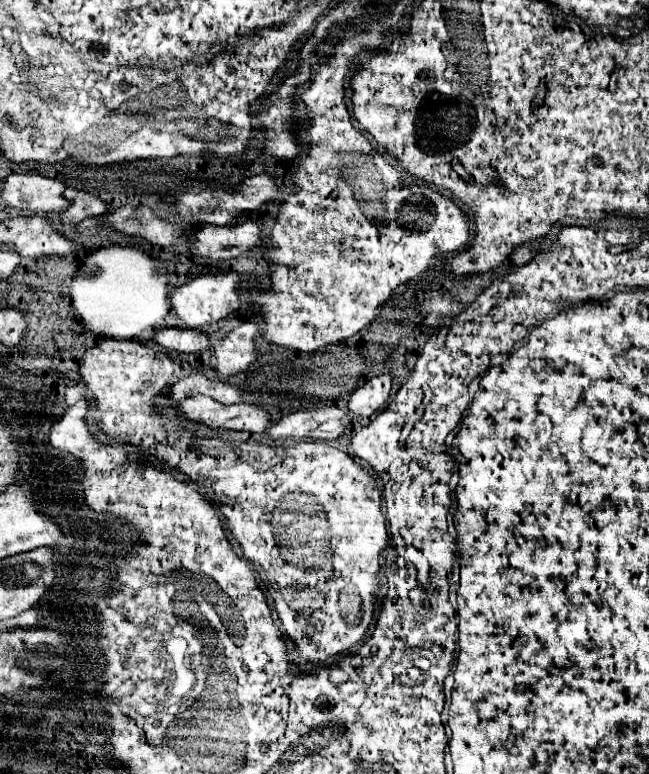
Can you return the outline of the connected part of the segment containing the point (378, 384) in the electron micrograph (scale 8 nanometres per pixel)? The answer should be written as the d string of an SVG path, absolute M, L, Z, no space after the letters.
M390 374L370 378L364 386L360 386L352 392L352 396L348 400L348 410L352 410L352 414L362 416L362 418L376 414L388 402L390 388L392 388L392 376Z

